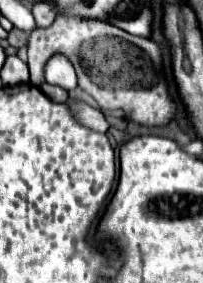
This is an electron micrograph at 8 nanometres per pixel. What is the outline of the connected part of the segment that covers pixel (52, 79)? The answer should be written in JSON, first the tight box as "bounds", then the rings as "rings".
{"bounds":[45,55,77,91],"rings":[[[63,55],[49,59],[49,63],[45,65],[45,81],[57,87],[63,87],[65,91],[71,91],[77,87],[75,69],[69,63],[69,59]]]}

